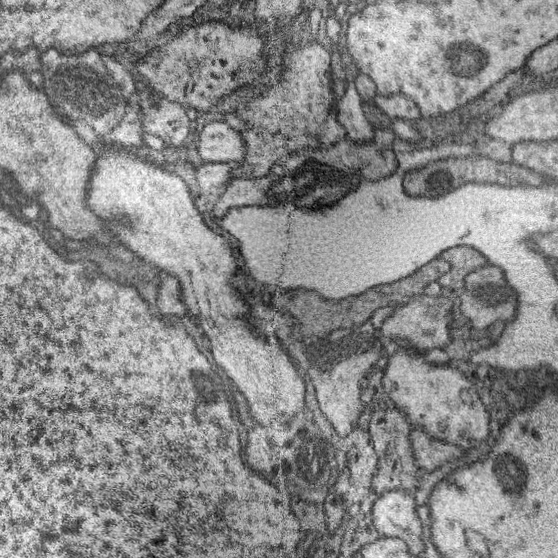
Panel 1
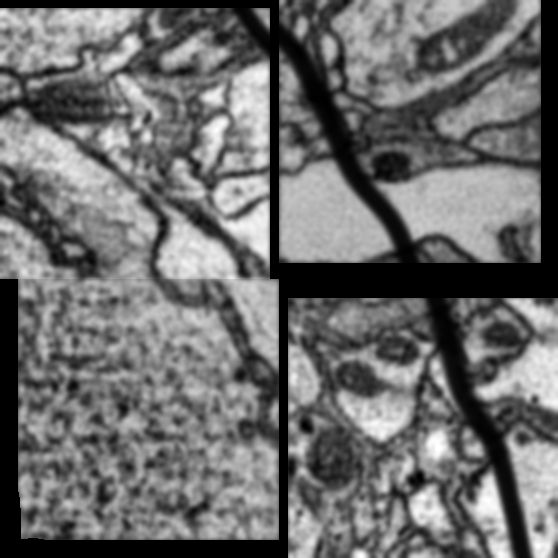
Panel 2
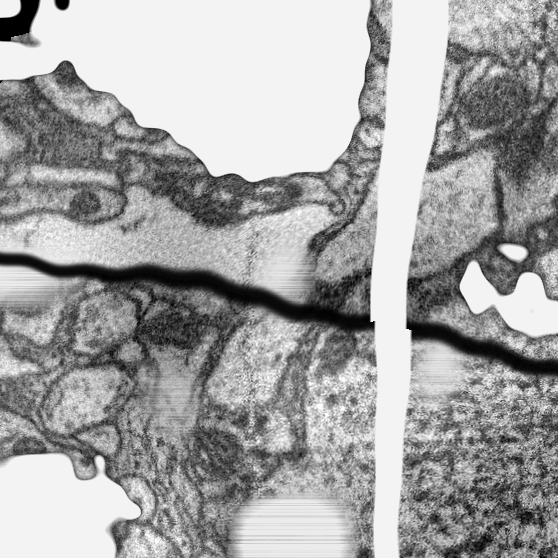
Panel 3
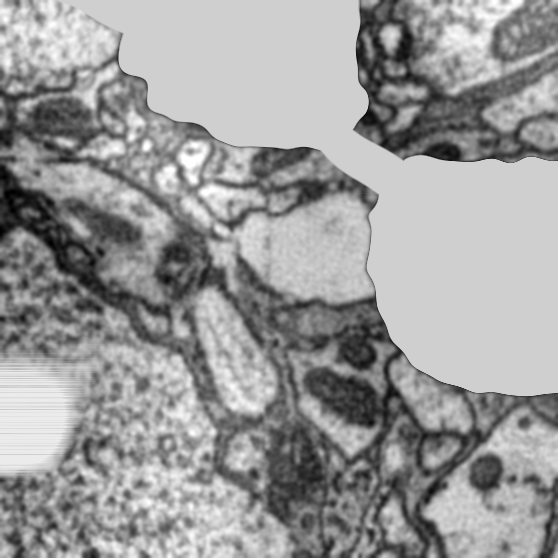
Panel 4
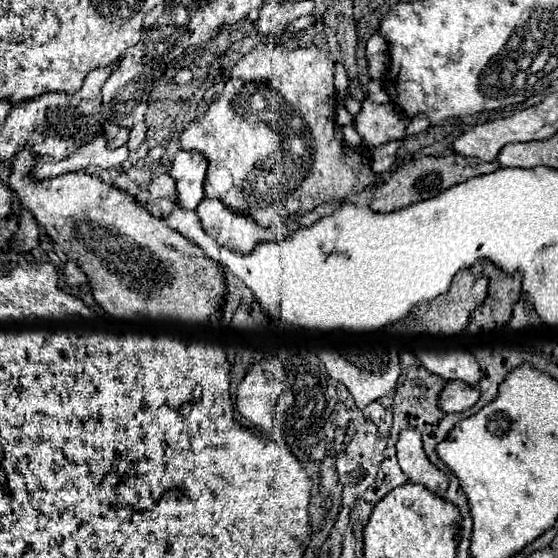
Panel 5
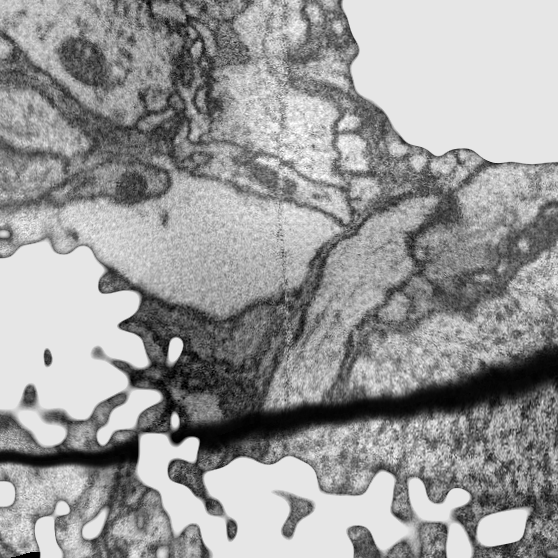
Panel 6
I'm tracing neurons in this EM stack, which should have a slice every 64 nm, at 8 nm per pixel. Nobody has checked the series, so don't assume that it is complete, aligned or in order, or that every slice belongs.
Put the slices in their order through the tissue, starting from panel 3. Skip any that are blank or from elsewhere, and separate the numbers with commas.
3, 1, 6, 2, 4, 5

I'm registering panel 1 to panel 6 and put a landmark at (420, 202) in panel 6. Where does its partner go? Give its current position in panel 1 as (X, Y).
(143, 178)

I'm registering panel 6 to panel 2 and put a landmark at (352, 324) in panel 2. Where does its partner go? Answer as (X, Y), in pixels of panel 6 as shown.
(243, 340)

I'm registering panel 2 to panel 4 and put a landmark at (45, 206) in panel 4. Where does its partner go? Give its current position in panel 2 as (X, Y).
(43, 198)

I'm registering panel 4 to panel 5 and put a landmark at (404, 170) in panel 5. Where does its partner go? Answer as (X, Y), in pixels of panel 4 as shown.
(416, 136)

